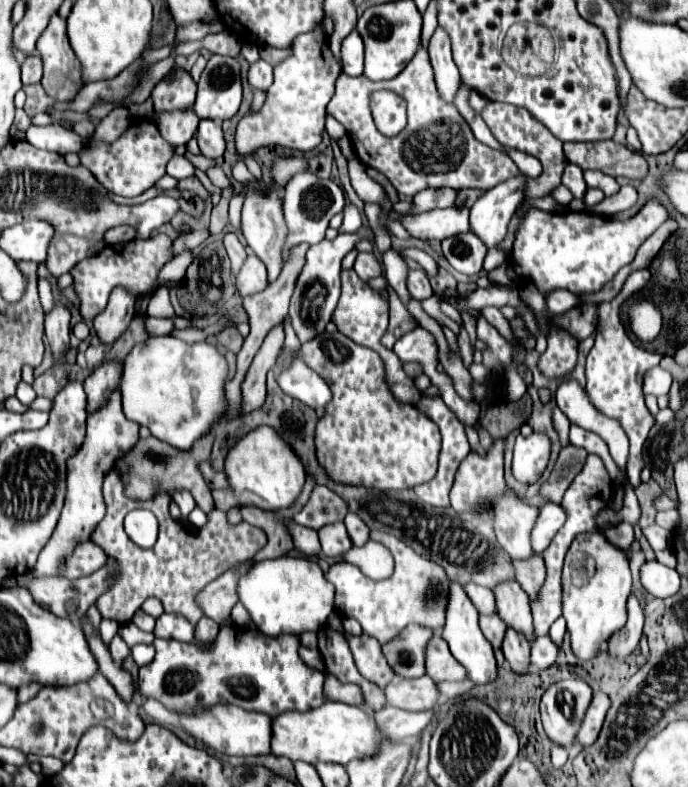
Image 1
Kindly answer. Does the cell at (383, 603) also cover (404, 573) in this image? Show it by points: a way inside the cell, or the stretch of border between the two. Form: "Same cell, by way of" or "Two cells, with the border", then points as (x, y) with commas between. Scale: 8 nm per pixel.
Same cell, by way of (397, 592)

